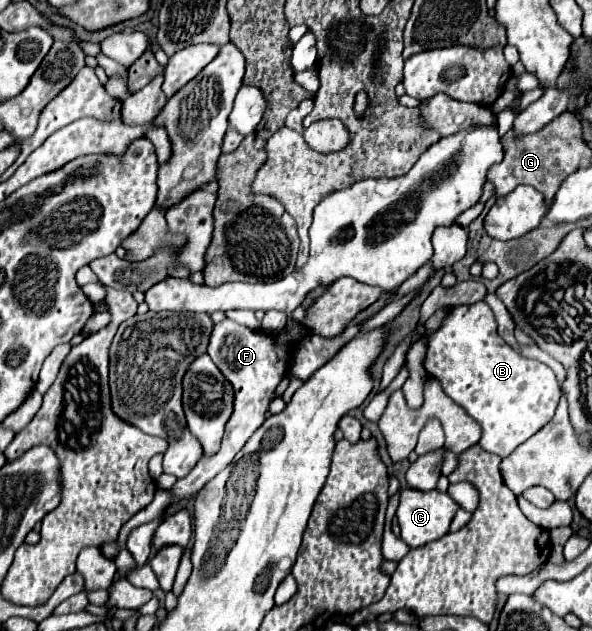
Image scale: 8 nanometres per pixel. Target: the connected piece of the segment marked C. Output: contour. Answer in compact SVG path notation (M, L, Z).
M405 488L401 492L401 500L399 500L399 508L397 508L401 540L409 548L419 548L433 540L439 540L441 536L445 536L449 532L449 524L451 524L455 512L457 512L457 504L449 498L449 494L441 494L437 490L419 492L419 490Z

